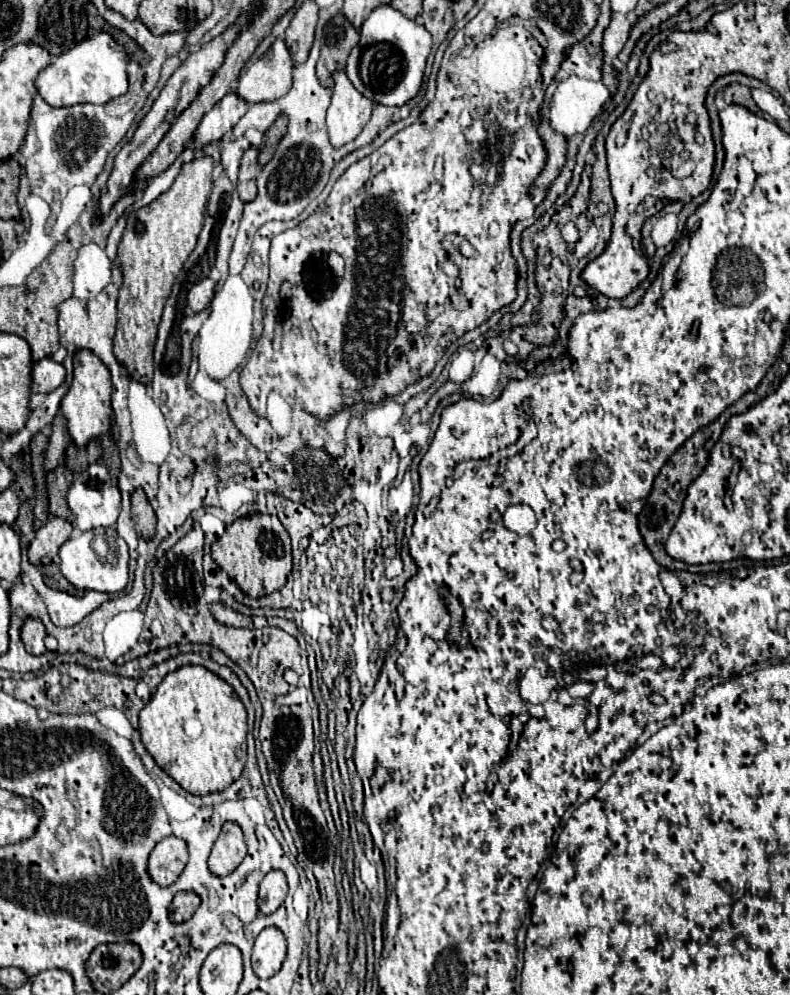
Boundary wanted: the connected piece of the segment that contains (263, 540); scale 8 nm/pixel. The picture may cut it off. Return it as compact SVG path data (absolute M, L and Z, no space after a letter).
M255 513L233 521L225 529L225 535L217 539L217 543L213 543L211 553L215 563L233 581L237 581L239 589L251 599L259 599L271 595L273 591L279 591L291 575L291 541L277 515Z

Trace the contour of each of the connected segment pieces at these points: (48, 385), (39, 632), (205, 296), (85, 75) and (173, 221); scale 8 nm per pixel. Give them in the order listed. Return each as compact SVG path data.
M51 357L33 363L31 379L33 379L33 393L51 393L65 381L65 367L55 363Z
M25 619L23 629L21 629L21 639L25 643L27 653L31 653L31 655L47 653L47 647L43 643L45 635L47 635L45 627L43 627L43 623L39 619Z
M203 279L203 281L199 281L199 283L195 283L191 289L189 289L189 295L187 295L187 303L189 303L189 307L195 311L195 313L199 313L199 311L203 311L205 307L209 307L209 303L211 303L211 299L213 299L213 295L215 295L215 287L217 287L217 283L213 281L213 279Z
M97 33L47 65L39 73L35 87L51 107L71 107L77 103L103 105L127 93L127 65L129 57L125 49L109 33Z
M201 157L183 165L179 177L167 193L159 195L151 205L129 215L123 239L119 243L117 259L121 261L123 285L117 301L119 321L113 353L127 369L129 377L143 385L153 381L153 347L165 301L171 293L177 273L183 269L187 257L195 249L197 237L203 229L205 205L213 187L211 171L211 157Z

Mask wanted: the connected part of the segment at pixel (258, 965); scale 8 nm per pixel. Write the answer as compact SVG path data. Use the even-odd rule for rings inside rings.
M277 927L263 929L255 939L255 947L251 955L255 975L259 979L273 977L281 969L281 963L285 959L285 949L287 949L285 937Z

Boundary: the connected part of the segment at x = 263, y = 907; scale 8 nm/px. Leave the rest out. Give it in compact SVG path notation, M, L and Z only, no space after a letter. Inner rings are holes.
M281 871L267 873L265 879L261 881L261 887L259 887L259 899L257 899L259 913L263 913L263 915L275 913L283 905L285 895L287 895L285 875Z

